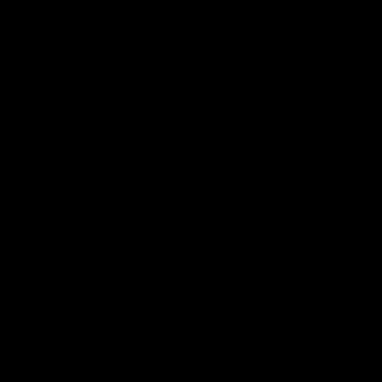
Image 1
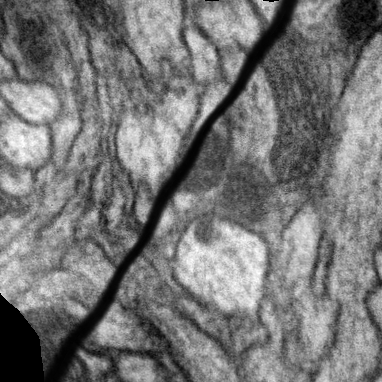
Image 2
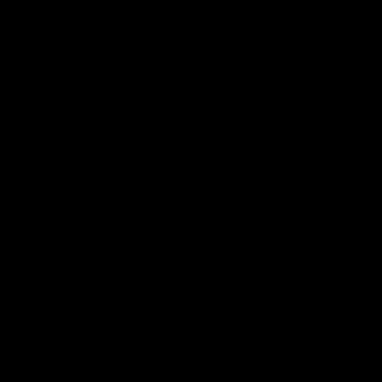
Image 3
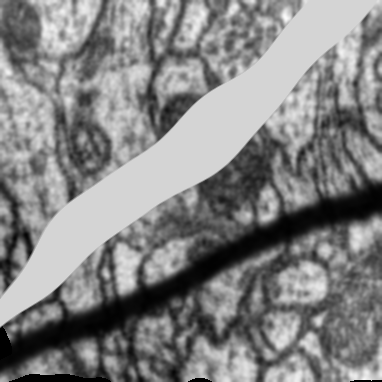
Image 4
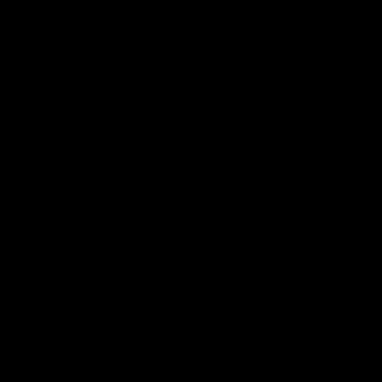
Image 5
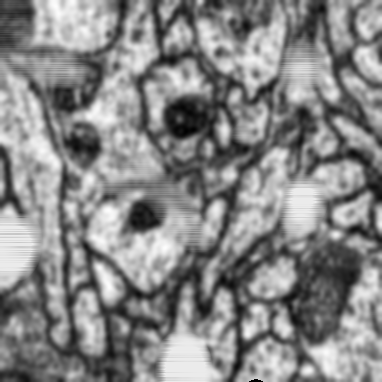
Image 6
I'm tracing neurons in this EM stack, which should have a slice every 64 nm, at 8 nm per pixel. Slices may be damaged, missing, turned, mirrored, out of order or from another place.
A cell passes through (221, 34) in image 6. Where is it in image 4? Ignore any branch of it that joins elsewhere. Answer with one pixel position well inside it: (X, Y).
(251, 55)

